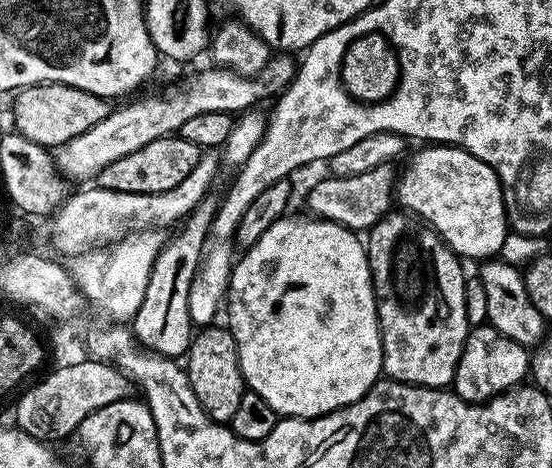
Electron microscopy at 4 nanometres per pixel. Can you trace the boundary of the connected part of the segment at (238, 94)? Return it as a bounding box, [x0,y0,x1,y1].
[55,52,298,180]

